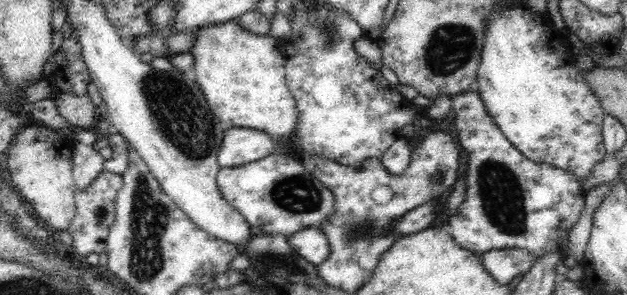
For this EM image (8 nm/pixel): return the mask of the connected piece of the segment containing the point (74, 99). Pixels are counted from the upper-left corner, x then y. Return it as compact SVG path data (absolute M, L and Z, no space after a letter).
M61 93L56 96L55 103L58 113L74 129L94 128L99 109L94 106L89 96Z

